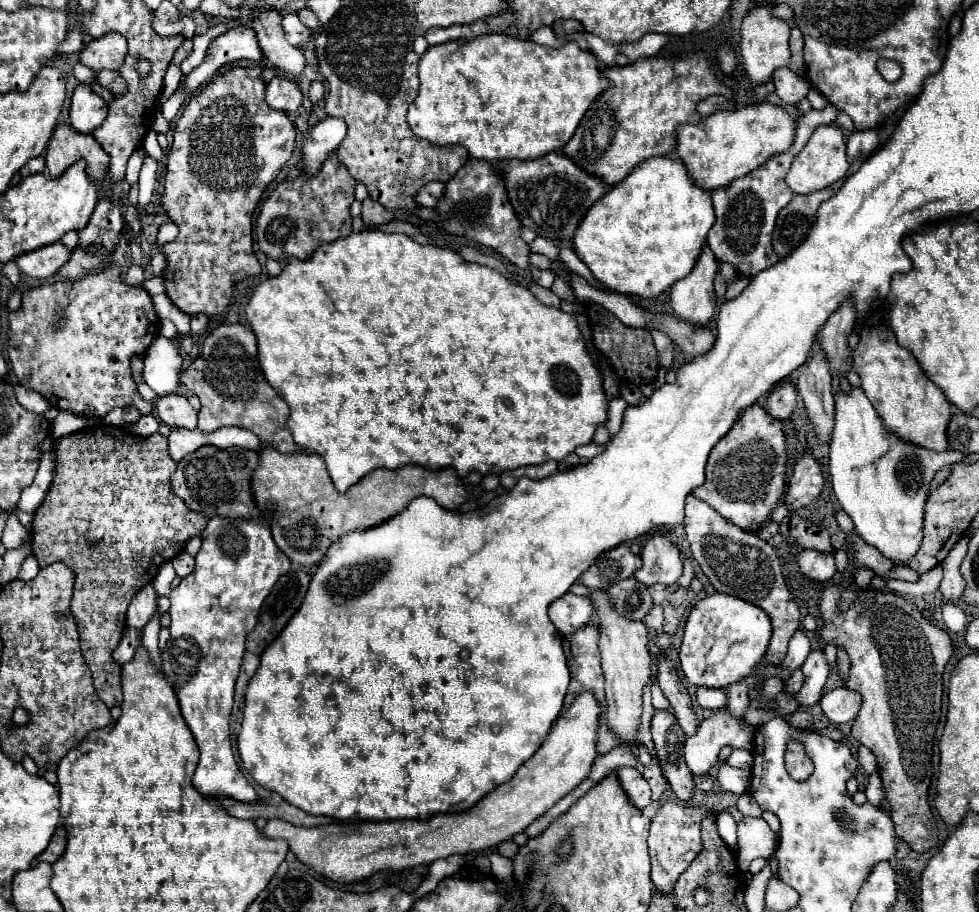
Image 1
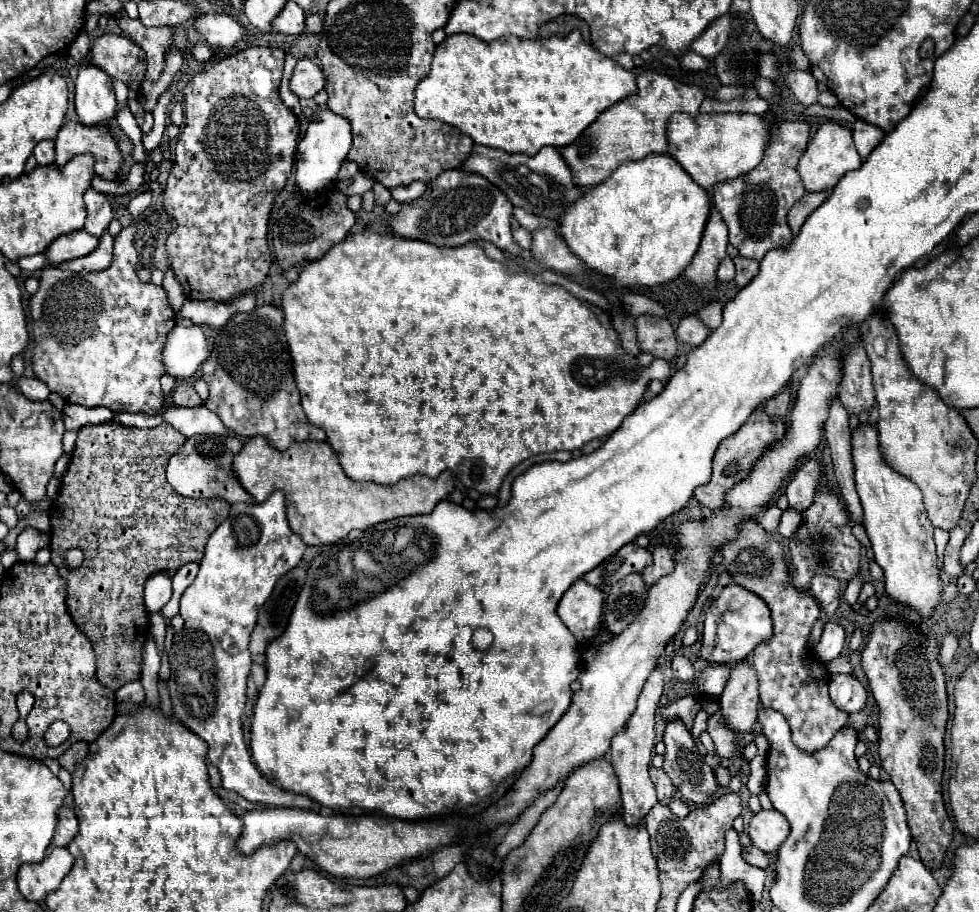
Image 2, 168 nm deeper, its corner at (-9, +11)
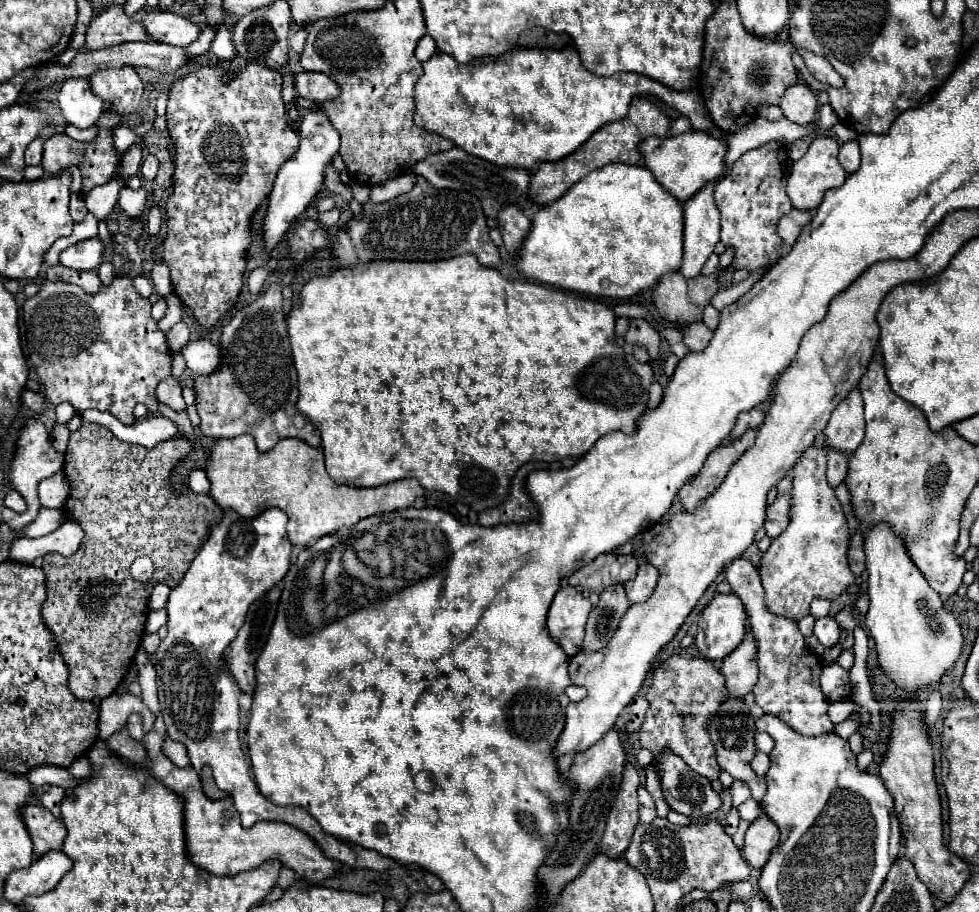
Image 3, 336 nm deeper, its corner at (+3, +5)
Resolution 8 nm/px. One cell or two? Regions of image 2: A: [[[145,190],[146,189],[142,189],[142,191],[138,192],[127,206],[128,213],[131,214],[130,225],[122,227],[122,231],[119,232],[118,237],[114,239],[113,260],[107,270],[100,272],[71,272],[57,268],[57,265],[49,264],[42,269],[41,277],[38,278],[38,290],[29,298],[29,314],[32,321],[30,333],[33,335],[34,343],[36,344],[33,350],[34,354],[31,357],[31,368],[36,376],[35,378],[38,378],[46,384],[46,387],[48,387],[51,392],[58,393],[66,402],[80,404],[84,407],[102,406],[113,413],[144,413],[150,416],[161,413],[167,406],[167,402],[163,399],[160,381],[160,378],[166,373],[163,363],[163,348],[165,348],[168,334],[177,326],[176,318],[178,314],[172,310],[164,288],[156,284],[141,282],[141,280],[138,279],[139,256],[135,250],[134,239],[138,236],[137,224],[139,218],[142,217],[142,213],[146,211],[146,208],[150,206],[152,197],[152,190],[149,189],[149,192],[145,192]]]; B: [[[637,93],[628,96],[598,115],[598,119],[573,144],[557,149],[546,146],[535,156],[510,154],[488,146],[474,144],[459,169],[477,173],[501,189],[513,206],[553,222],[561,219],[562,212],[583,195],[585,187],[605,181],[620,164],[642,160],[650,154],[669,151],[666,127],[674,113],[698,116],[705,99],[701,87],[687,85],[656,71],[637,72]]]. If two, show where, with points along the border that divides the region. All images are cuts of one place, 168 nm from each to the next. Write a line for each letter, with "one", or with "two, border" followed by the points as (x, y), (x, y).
A: one
B: two, border (559, 149), (559, 154), (565, 161), (572, 180), (583, 188)

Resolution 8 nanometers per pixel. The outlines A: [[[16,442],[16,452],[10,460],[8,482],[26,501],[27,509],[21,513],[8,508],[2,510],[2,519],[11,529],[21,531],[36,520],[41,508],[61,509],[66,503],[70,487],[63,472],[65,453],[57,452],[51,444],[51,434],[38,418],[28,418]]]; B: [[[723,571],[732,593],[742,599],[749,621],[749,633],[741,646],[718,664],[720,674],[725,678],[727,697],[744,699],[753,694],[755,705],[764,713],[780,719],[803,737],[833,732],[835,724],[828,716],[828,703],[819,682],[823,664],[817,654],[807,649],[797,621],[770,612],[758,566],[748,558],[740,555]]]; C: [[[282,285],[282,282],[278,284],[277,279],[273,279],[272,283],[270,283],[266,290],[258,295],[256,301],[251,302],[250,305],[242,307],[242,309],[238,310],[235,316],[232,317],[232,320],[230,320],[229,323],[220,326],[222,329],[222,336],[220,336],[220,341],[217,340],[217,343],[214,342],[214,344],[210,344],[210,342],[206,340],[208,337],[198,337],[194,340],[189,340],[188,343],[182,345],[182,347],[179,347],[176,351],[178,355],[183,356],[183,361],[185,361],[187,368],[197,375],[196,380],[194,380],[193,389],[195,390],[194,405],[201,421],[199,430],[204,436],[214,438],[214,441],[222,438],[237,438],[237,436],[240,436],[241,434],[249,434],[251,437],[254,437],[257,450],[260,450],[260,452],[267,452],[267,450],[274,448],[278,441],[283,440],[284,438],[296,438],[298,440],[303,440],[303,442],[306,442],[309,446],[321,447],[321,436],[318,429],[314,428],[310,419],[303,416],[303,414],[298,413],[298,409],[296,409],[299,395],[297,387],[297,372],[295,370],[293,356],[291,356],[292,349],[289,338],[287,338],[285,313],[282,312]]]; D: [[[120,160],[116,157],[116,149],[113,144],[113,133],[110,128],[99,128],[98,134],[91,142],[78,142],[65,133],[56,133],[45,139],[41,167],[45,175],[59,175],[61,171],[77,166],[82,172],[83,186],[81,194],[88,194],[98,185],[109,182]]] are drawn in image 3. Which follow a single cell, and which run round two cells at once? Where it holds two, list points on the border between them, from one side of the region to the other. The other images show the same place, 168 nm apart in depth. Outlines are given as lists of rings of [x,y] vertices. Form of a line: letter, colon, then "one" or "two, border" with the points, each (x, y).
A: two, border (62, 471), (60, 470), (43, 478), (38, 483), (36, 492), (41, 507)
B: two, border (750, 632), (754, 641), (754, 660), (758, 668), (758, 675), (751, 693)
C: two, border (217, 342), (218, 364), (209, 373), (197, 376)
D: one

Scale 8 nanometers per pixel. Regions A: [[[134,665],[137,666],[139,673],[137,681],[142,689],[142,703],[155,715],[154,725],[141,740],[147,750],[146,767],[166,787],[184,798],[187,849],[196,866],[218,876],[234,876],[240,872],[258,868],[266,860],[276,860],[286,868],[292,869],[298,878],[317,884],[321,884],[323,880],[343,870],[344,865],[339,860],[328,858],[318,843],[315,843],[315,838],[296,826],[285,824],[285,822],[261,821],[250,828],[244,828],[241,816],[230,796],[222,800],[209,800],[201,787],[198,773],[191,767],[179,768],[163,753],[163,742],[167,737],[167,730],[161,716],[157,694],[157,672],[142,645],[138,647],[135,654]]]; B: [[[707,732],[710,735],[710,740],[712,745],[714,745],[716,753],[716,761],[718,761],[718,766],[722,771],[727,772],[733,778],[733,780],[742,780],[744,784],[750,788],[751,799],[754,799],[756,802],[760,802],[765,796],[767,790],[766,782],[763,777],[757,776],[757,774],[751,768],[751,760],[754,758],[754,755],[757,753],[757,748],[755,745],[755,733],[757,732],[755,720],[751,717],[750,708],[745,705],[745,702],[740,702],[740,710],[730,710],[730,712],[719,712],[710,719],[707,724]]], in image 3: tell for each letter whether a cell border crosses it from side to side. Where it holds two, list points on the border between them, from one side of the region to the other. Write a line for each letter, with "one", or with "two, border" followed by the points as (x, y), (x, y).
A: one
B: one

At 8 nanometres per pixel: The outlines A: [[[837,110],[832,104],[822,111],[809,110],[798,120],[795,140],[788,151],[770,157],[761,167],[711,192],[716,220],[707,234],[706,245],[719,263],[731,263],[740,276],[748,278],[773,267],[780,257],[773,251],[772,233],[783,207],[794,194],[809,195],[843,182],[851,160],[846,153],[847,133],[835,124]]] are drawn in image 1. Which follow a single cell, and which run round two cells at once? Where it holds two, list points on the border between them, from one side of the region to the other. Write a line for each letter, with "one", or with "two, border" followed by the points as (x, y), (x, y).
A: two, border (834, 124), (820, 124), (792, 158), (784, 180), (793, 194)

